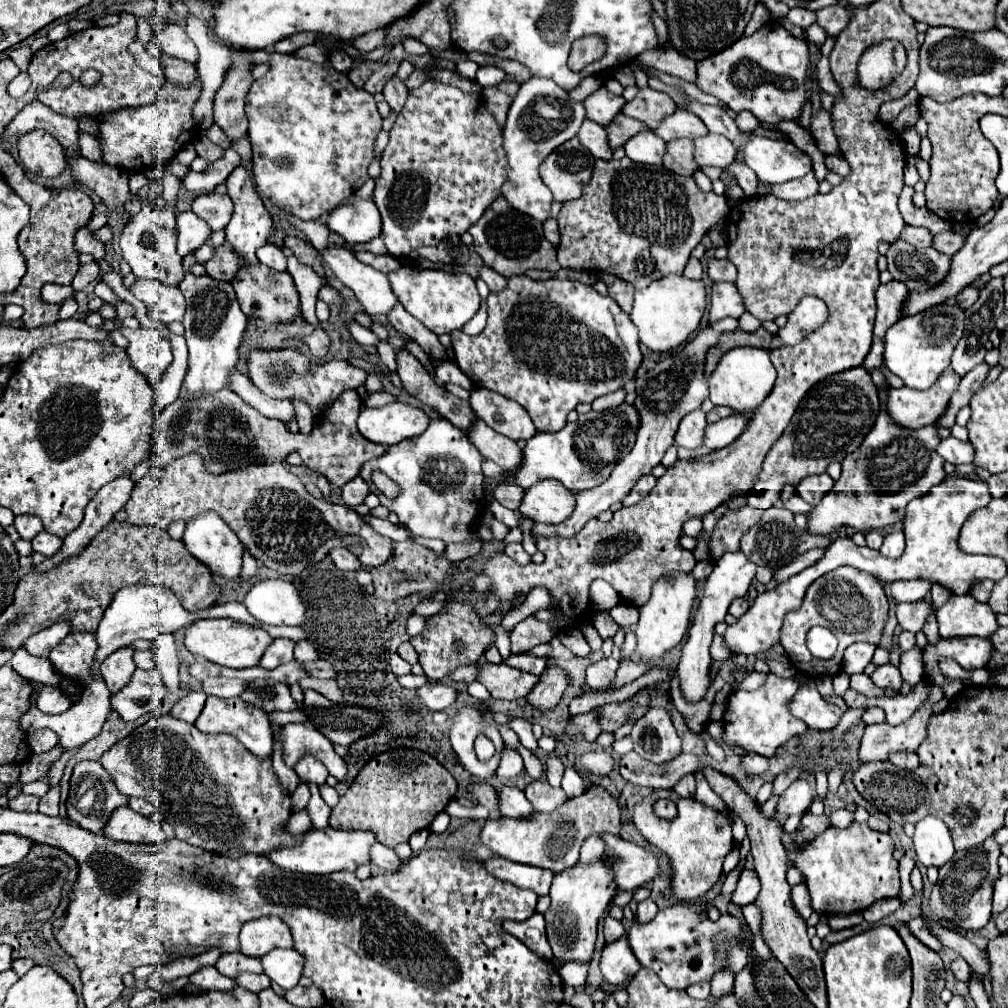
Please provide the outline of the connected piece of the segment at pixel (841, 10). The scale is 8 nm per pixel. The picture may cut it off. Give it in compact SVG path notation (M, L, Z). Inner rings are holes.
M834 4L834 6L818 10L818 20L816 22L828 32L828 36L836 38L846 28L844 18L846 18L846 24L848 24L852 20L852 12L846 10L842 4Z

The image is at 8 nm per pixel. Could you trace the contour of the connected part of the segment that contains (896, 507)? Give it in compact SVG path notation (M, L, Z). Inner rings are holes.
M888 384L878 388L878 396L882 406L872 430L860 448L842 460L840 480L810 514L808 532L816 536L830 534L840 526L854 526L858 532L882 530L876 526L894 526L904 520L904 508L910 500L924 496L934 484L940 484L946 478L944 460L936 454L936 446L940 444L938 428L928 426L912 430L894 424L884 406Z

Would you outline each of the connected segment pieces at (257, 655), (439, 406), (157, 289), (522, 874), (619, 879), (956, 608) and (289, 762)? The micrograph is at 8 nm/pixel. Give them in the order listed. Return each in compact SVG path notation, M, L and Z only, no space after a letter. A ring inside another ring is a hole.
M208 618L208 620L198 620L194 622L184 638L186 648L192 654L200 654L206 660L220 664L220 666L228 666L228 668L250 668L256 666L262 658L262 654L266 652L266 648L274 642L274 638L256 626L250 624L242 624L236 622L232 618Z
M406 348L396 350L396 362L398 362L396 372L402 380L404 390L410 396L434 408L442 418L452 422L462 432L468 432L474 426L476 414L470 408L470 402L460 400L458 396L452 396L442 386L438 386L434 378L428 374L428 370Z
M136 280L132 294L142 300L148 308L148 314L164 324L182 322L186 312L186 300L180 296L178 288L168 288L154 280Z
M492 858L486 862L486 868L492 876L510 882L518 888L526 888L536 892L538 896L546 896L550 890L550 882L554 878L552 872L544 870L544 868L536 868L536 866L528 866L528 864L514 864L512 860L504 860L504 858Z
M604 834L604 842L604 854L614 862L614 880L618 890L640 888L660 874L658 858L644 848L612 834Z
M950 594L948 602L936 612L940 636L980 636L990 638L996 628L996 614L988 604L976 602L970 594Z
M286 724L282 728L282 746L286 766L294 768L296 762L304 754L309 753L318 756L334 778L338 780L346 778L348 772L346 760L334 752L332 742L326 736L322 736L312 724Z

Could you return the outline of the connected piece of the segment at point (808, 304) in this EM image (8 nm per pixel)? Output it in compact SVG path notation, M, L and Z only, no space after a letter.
M808 296L788 316L786 326L778 330L778 336L780 336L782 344L794 346L800 340L804 340L810 332L820 328L826 320L828 320L828 308L826 308L824 300L820 300L816 296Z

